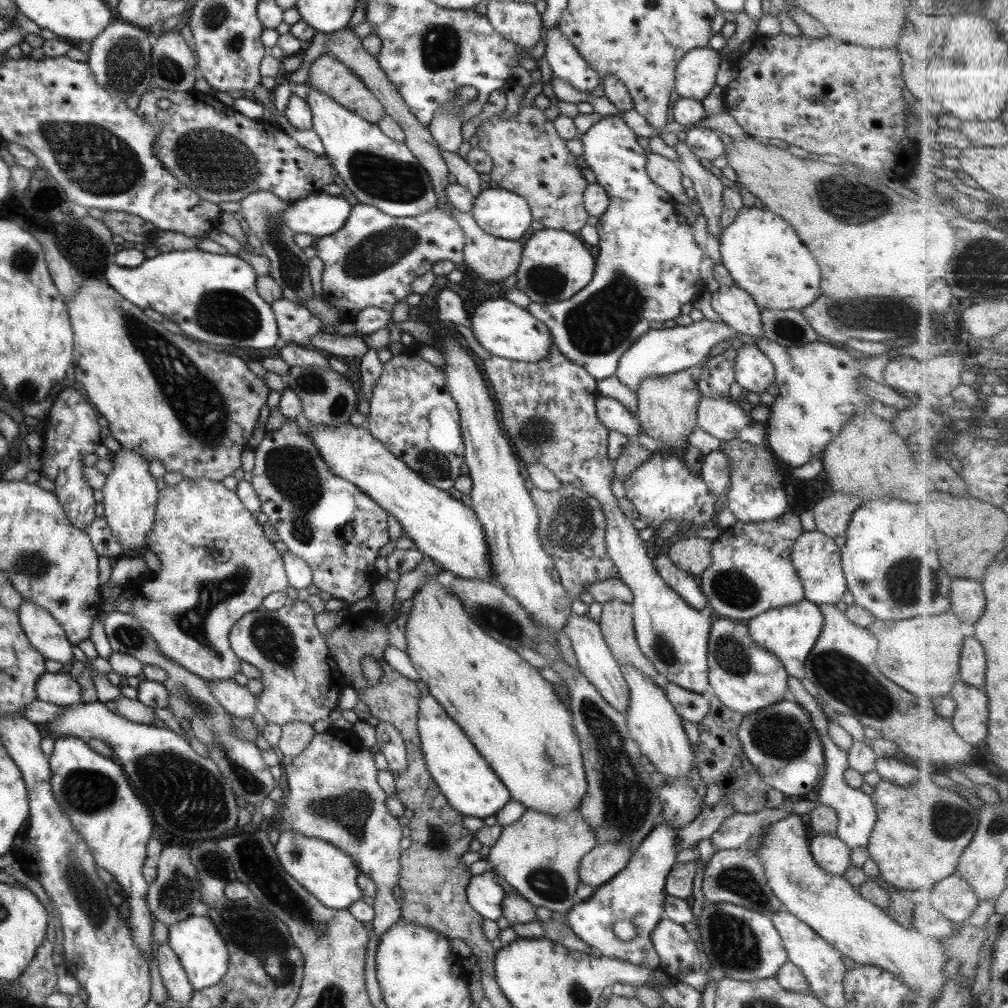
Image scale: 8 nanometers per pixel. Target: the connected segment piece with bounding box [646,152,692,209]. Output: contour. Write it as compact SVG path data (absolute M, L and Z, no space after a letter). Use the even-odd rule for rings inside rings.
M648 152L646 168L647 174L654 184L658 184L662 190L666 190L677 203L691 208L692 199L686 195L686 190L681 184L683 175L676 162L658 153Z

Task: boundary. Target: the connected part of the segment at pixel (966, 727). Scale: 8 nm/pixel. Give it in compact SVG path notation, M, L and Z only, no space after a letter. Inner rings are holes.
M964 680L955 684L952 697L956 699L957 711L952 717L956 730L974 746L982 744L990 736L990 698L980 687Z

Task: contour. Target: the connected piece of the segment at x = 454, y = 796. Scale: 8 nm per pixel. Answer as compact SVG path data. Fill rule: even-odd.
M432 695L422 696L417 715L417 727L428 772L450 806L461 812L464 817L484 819L494 816L500 808L511 801L508 788L502 784L460 725L446 714Z

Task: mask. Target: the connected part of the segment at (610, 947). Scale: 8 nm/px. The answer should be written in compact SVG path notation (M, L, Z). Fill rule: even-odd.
M668 823L657 824L631 854L627 865L612 880L602 884L590 898L576 903L565 914L574 934L586 944L600 950L604 957L625 960L644 968L658 968L660 959L651 934L660 919L664 918L666 881L676 863L678 852L677 828ZM619 920L630 920L634 924L634 938L626 941L616 938L616 924Z

